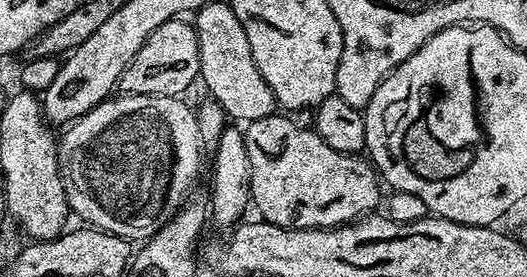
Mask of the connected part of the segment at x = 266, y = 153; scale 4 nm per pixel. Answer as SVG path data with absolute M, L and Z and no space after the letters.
M285 114L259 118L243 128L249 163L249 195L252 207L257 207L256 215L268 224L284 228L337 228L372 213L381 196L377 189L379 176L372 163L357 154L331 150L312 127L297 129L295 121L281 115Z

